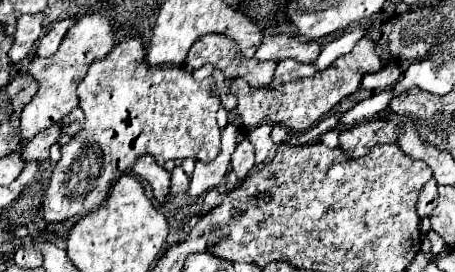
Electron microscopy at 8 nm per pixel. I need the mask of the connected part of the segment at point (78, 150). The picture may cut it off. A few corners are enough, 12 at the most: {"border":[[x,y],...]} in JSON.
{"border":[[141,37],[89,65],[85,123],[43,203],[97,211],[149,153],[219,155],[215,79],[151,67]]}

